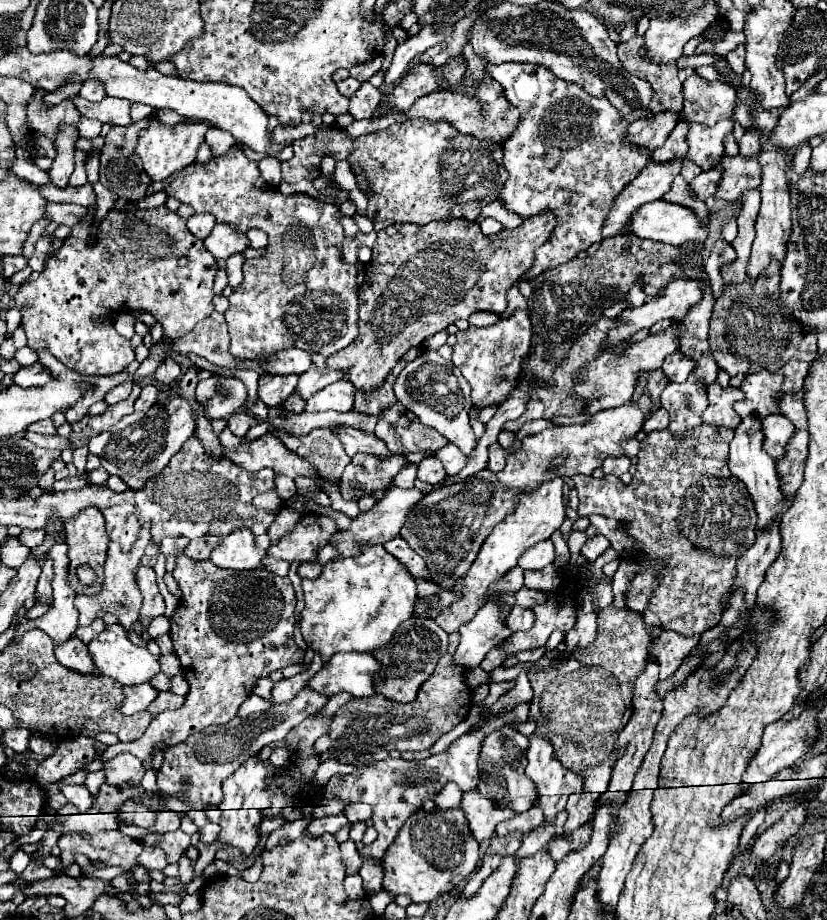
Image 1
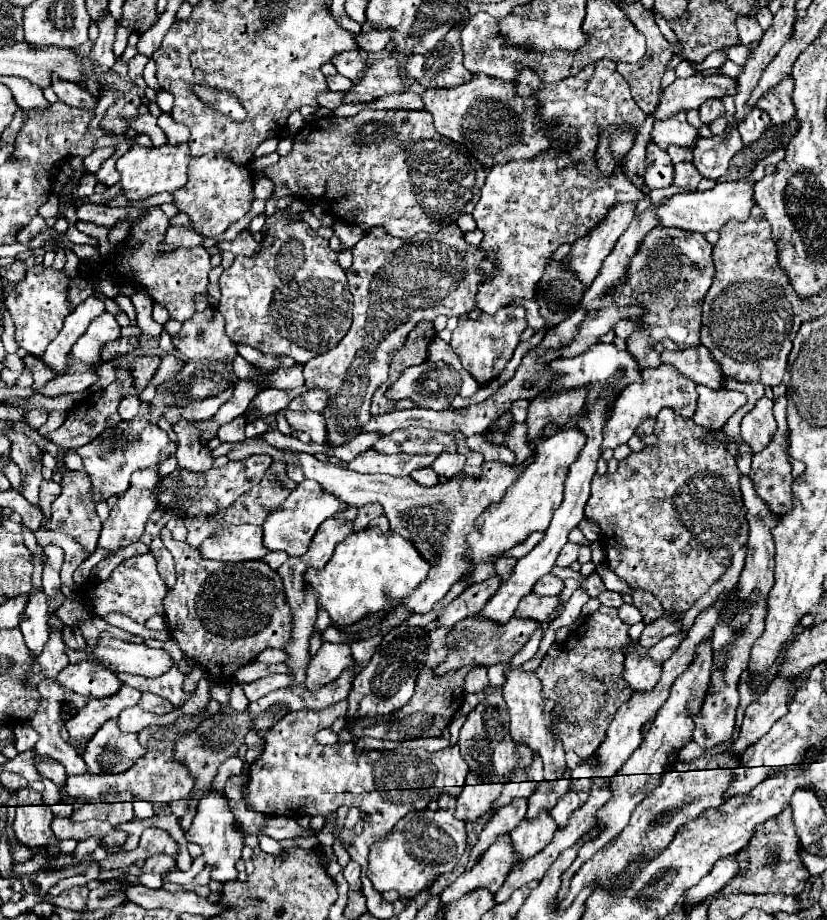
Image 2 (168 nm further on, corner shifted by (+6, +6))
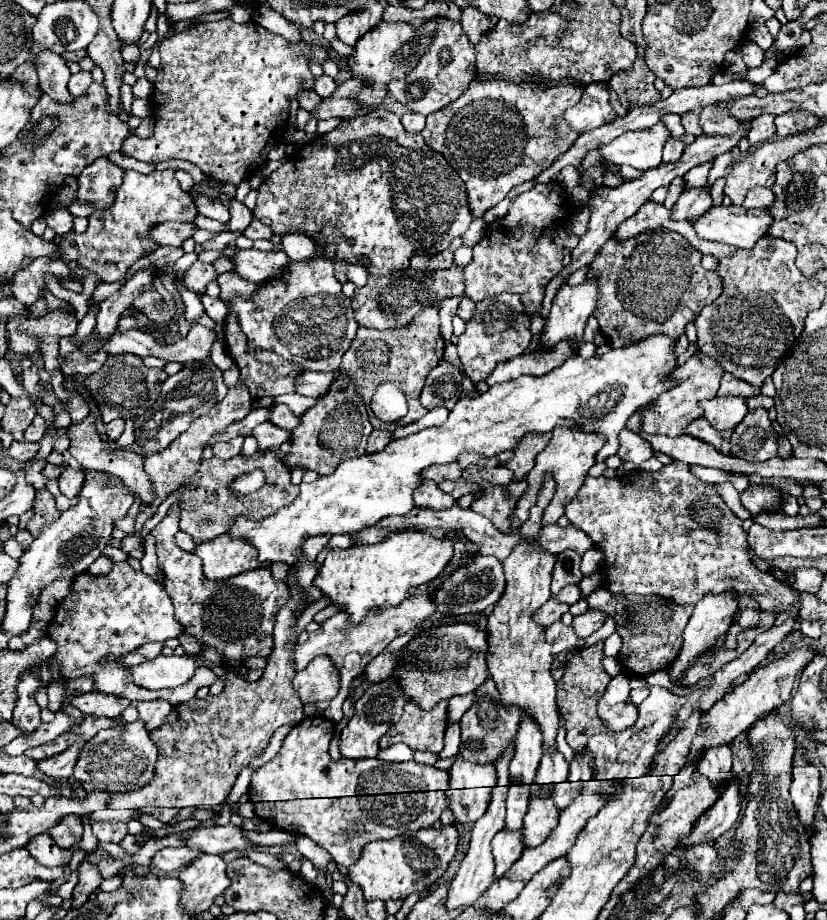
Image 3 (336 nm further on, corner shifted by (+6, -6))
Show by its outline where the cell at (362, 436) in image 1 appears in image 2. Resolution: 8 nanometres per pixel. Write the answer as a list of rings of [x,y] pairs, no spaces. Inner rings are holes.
[[[283,409],[283,415],[295,431],[307,433],[315,443],[321,443],[321,445],[327,443],[327,427],[321,413],[301,413],[301,411]]]

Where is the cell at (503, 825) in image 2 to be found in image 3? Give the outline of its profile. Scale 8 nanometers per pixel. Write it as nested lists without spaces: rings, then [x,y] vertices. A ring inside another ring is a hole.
[[[509,785],[507,795],[507,819],[505,819],[505,831],[519,831],[523,823],[523,815],[529,809],[529,787]]]

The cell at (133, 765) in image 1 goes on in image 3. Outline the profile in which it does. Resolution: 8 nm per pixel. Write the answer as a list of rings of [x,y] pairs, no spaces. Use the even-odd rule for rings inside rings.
[[[137,719],[121,729],[103,729],[99,731],[81,751],[75,767],[75,777],[83,783],[89,783],[99,791],[135,791],[153,779],[157,761],[157,747],[149,739],[143,723]]]

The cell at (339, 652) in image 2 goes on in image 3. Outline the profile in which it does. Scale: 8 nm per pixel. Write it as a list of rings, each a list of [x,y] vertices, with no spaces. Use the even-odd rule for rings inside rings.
[[[319,655],[299,671],[295,687],[303,703],[331,701],[339,691],[339,669],[327,655]]]

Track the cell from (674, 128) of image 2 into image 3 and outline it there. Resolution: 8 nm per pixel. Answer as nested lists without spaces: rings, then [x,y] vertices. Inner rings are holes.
[[[659,121],[651,129],[627,131],[613,139],[609,145],[599,147],[601,157],[615,165],[631,165],[641,171],[661,165],[661,149],[671,137],[671,131]]]

